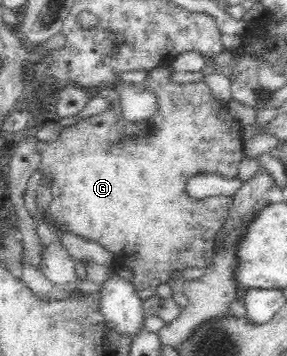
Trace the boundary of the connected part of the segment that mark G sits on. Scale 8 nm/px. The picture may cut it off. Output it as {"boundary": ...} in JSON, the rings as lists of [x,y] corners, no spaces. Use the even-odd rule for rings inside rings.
{"boundary":[[[159,66],[149,72],[146,85],[158,96],[158,109],[145,120],[127,120],[123,116],[119,90],[100,87],[98,95],[110,102],[106,111],[64,127],[56,141],[38,140],[35,143],[41,157],[39,170],[47,179],[53,197],[47,212],[49,225],[55,228],[57,235],[71,233],[94,241],[112,253],[114,258],[122,259],[124,267],[132,273],[129,282],[142,302],[158,295],[158,287],[170,283],[176,271],[204,269],[214,253],[218,231],[228,219],[233,198],[224,195],[192,197],[186,185],[190,177],[216,173],[228,179],[235,178],[244,157],[241,124],[230,114],[227,102],[214,98],[204,80],[175,83],[170,79],[171,69]]]}

